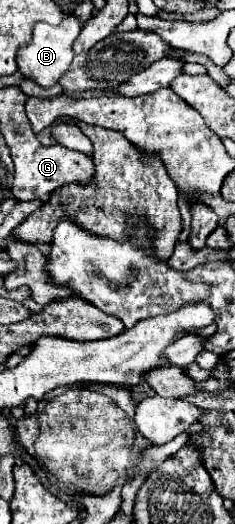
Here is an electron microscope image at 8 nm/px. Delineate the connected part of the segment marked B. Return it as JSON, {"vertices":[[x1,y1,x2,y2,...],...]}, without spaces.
{"vertices":[[65,16,61,26,51,26,51,24,45,24,45,22,35,24,31,42,17,52,19,72,25,78,31,78,33,82,37,82,39,86,51,88,67,72,67,68,69,68,69,64,73,60,71,46,75,42,75,38,79,36,79,32,81,32,81,24,79,24,79,20,75,16]]}

